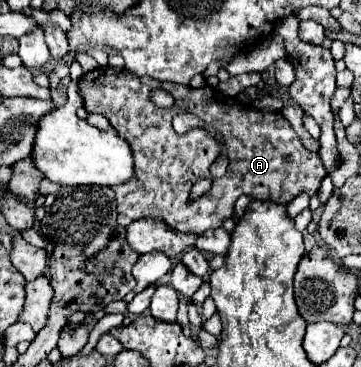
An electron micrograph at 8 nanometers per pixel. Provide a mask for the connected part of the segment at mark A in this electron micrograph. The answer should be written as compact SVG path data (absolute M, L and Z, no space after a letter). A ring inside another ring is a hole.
M98 66L96 70L84 74L78 80L80 86L80 96L84 100L84 108L90 114L102 114L108 118L108 122L112 124L112 128L118 132L120 138L124 138L132 150L134 156L134 176L118 186L112 186L112 190L116 192L116 204L118 204L118 224L120 226L128 226L134 220L146 218L146 216L160 216L164 218L164 222L184 234L202 234L210 228L220 228L222 222L226 218L232 218L234 214L234 202L246 194L250 198L256 200L270 200L276 204L288 204L294 196L306 192L308 196L316 196L322 178L326 176L326 168L320 160L320 156L316 152L310 152L302 146L300 138L296 136L296 132L292 130L292 126L288 124L288 120L278 112L262 112L256 110L250 104L242 104L236 98L226 98L224 94L220 94L218 90L204 86L204 88L190 88L190 86L178 86L178 84L170 84L170 82L158 82L154 78L146 78L146 76L134 76L128 70L118 70L112 66ZM162 88L166 92L172 94L174 98L174 106L172 108L156 108L150 100L150 92ZM182 112L190 112L196 114L198 118L202 118L206 124L216 126L226 142L228 148L228 174L222 178L214 178L212 182L212 190L208 194L204 194L200 200L196 202L188 202L190 192L194 182L198 178L210 178L210 164L216 160L218 152L220 152L220 144L210 138L206 134L206 130L194 128L186 134L176 134L172 128L172 118L182 114Z

